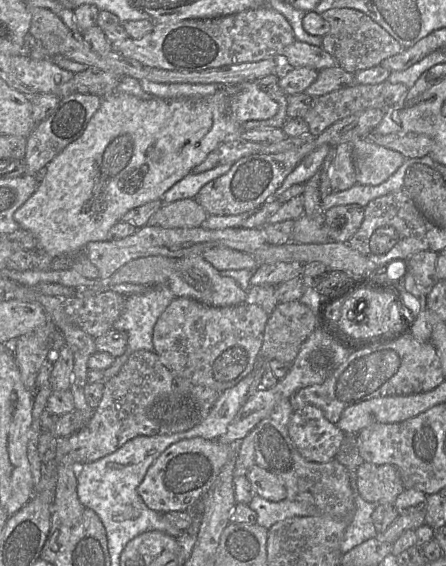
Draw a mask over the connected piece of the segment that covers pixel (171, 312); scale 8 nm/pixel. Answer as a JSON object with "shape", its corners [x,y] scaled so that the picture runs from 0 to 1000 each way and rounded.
{"shape":[[[422,525],[392,527],[348,572],[345,622],[392,663],[500,693],[567,655],[601,560],[570,535],[473,542]]]}

